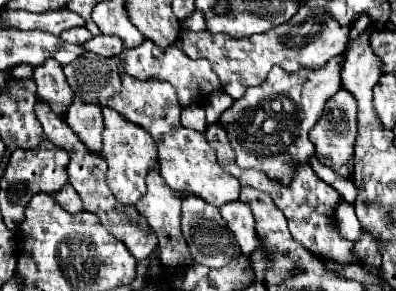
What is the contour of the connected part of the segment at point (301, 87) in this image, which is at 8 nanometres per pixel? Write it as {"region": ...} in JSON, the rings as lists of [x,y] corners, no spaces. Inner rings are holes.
{"region":[[[333,57],[325,69],[303,69],[301,73],[285,73],[285,69],[275,65],[263,85],[249,87],[219,119],[229,131],[237,165],[259,169],[269,179],[289,185],[295,169],[315,155],[309,131],[321,117],[327,99],[341,89],[341,63],[341,57]]]}

